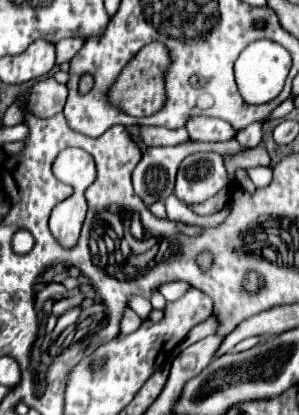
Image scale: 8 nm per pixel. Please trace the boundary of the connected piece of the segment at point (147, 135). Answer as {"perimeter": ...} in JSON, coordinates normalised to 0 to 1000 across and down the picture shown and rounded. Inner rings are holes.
{"perimeter":[[[468,306],[468,335],[488,354],[508,349],[595,349],[629,340],[629,316],[609,311],[555,311],[555,306]]]}

